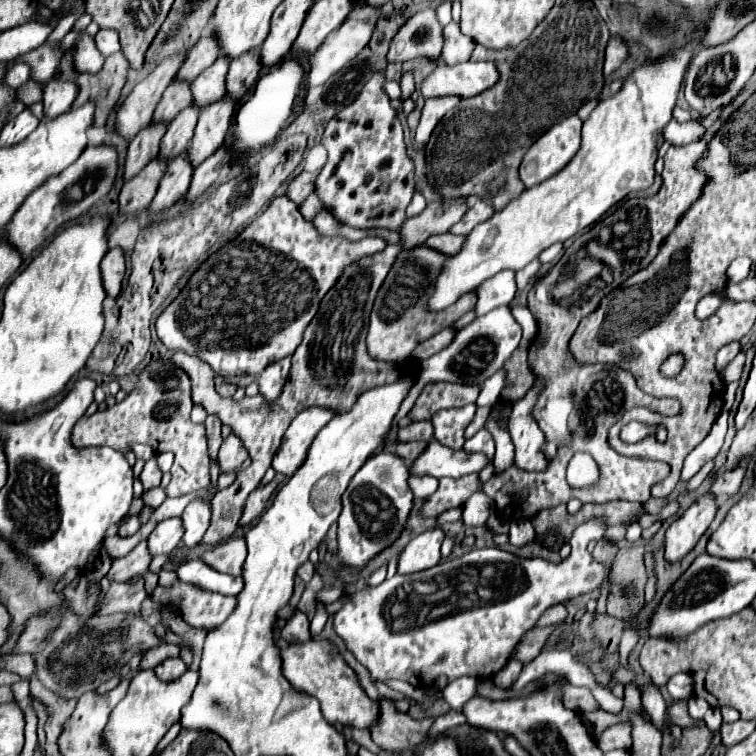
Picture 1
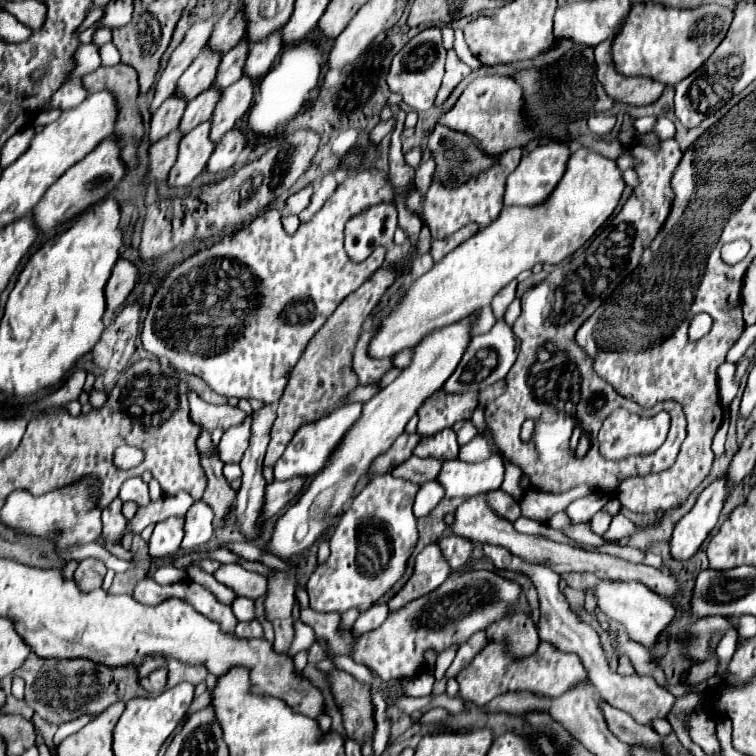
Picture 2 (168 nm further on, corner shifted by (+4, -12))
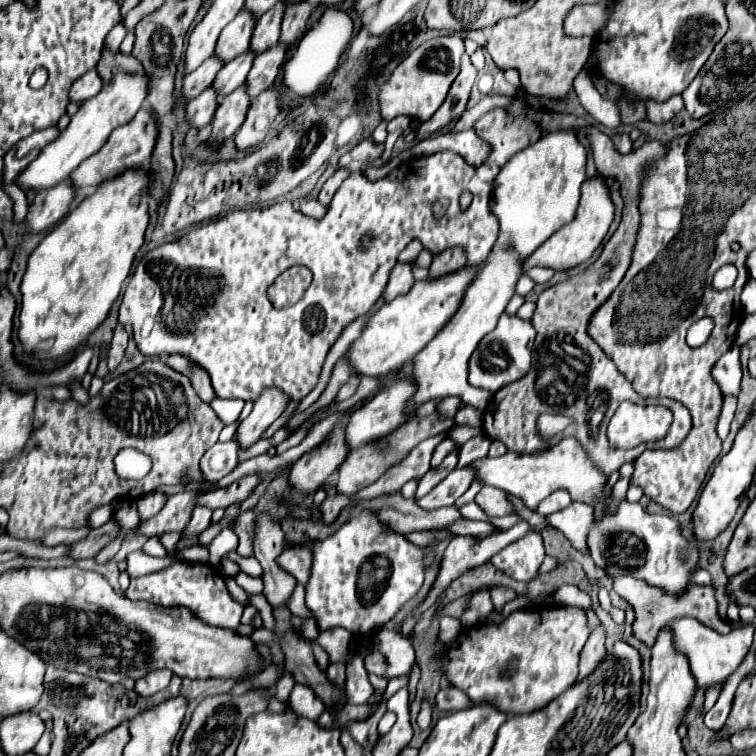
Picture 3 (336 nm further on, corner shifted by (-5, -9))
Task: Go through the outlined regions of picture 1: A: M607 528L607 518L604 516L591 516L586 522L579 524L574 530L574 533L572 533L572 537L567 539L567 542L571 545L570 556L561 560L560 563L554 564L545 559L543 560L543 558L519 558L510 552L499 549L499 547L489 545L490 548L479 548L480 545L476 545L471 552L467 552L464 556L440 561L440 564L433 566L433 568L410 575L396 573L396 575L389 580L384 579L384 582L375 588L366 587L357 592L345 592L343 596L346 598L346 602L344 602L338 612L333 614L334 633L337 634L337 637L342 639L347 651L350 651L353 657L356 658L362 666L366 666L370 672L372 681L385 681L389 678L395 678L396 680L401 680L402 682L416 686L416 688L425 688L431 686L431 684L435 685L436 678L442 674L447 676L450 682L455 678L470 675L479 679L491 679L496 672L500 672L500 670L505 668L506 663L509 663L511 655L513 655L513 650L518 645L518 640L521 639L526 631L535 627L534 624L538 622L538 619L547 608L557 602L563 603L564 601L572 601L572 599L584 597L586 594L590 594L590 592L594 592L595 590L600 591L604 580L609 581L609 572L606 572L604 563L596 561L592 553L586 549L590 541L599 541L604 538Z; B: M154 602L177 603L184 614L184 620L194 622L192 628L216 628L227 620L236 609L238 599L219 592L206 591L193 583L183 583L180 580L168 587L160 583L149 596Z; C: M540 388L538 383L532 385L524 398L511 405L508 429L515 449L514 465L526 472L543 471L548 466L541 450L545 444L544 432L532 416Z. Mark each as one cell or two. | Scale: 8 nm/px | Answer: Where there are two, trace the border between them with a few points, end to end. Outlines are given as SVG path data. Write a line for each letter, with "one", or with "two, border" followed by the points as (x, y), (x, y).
A: one
B: one
C: one

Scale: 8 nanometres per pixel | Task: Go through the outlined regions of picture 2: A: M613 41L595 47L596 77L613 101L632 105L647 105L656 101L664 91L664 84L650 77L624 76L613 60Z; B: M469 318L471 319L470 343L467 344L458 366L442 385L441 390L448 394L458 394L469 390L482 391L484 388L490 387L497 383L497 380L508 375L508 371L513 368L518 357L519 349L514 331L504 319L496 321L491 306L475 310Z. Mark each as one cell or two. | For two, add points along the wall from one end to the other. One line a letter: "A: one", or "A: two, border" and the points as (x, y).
A: one
B: two, border (497, 321), (489, 330), (471, 337)

